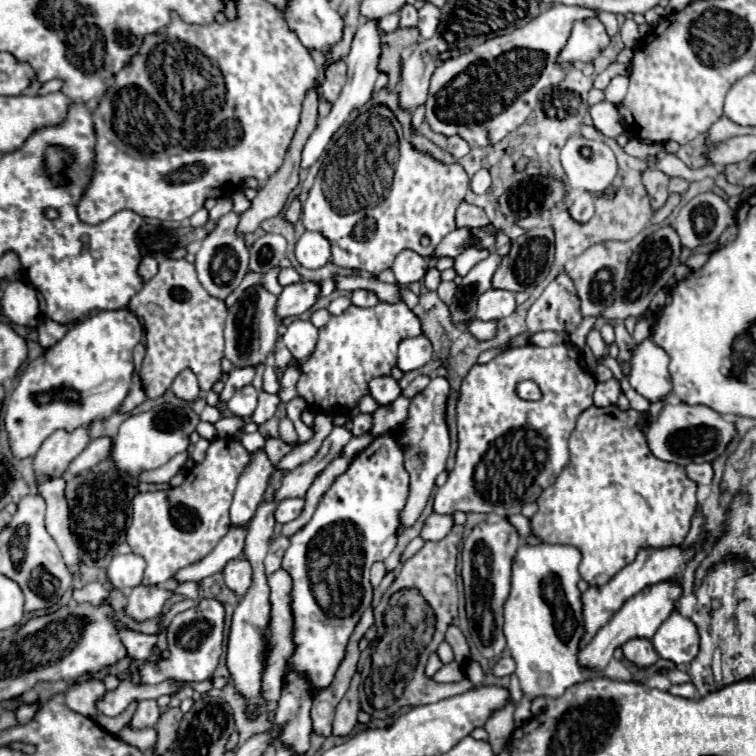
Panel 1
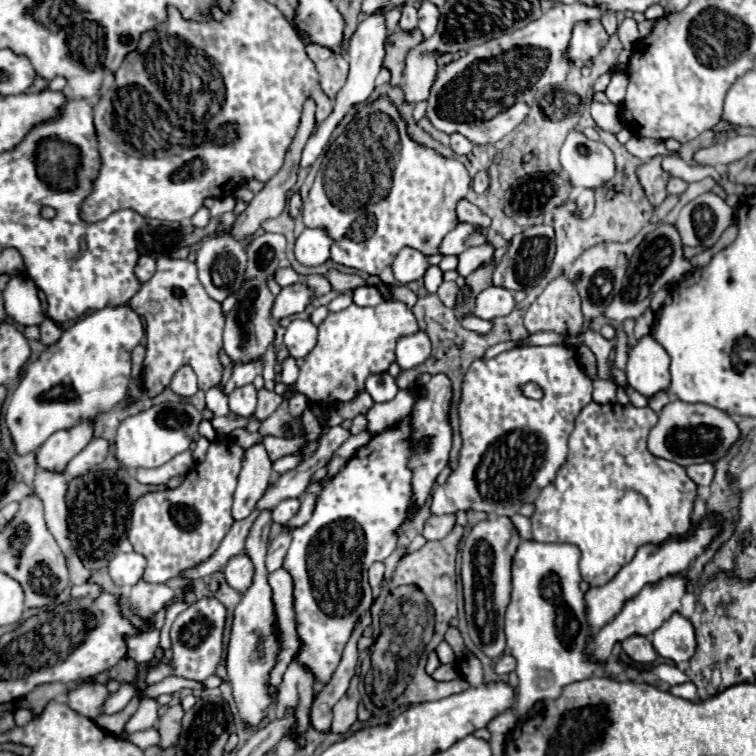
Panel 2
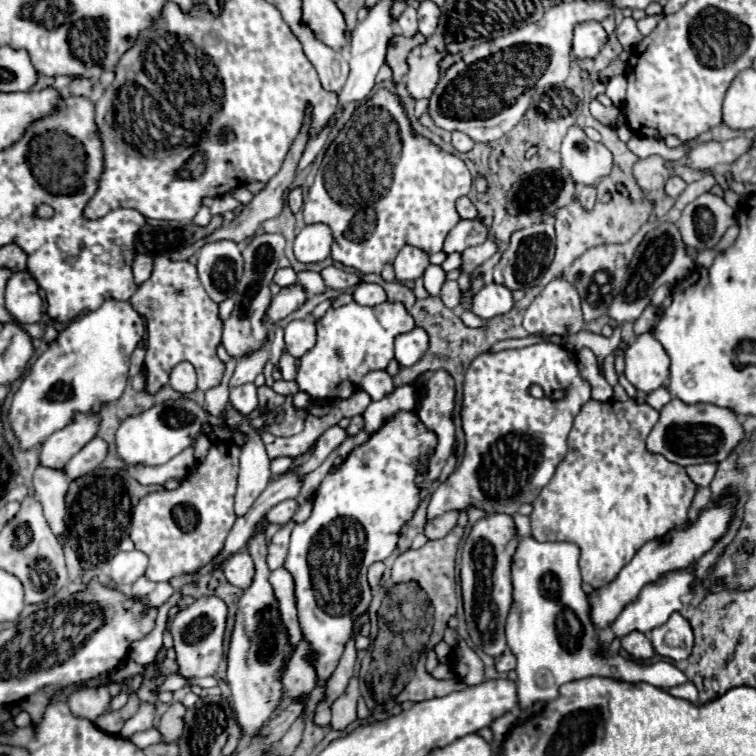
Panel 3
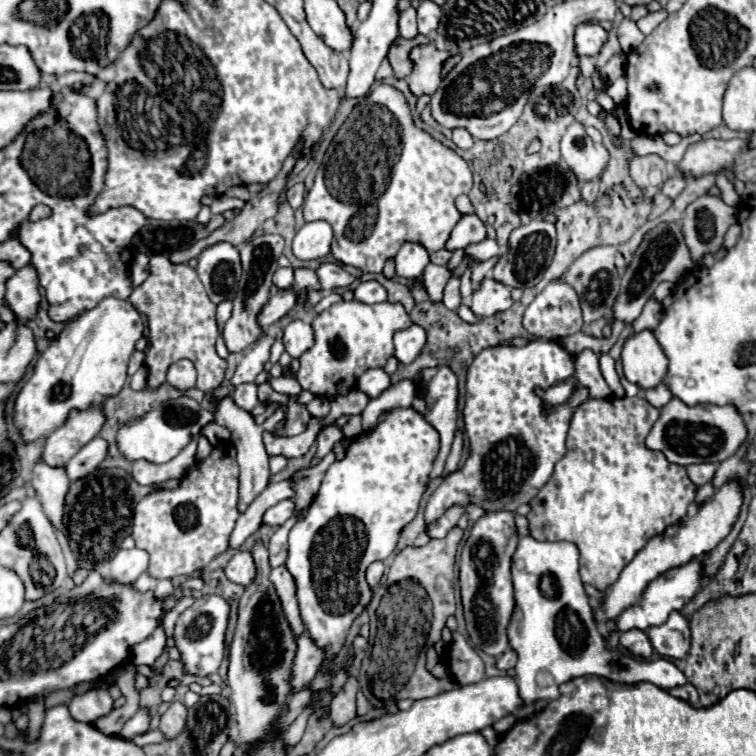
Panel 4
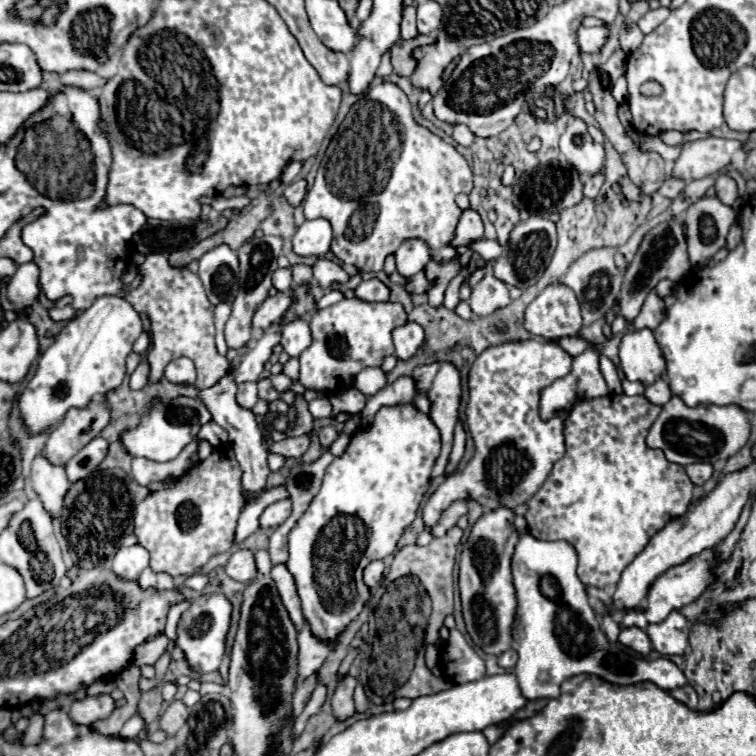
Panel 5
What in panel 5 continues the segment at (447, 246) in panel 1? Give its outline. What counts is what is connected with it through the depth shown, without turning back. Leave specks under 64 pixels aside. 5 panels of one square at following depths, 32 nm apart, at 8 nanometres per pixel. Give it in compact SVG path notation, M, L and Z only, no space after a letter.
M464 210L462 212L462 218L456 226L456 232L454 232L454 238L450 240L450 246L454 248L460 248L460 246L468 246L472 242L478 242L484 238L484 224L478 216L476 210Z

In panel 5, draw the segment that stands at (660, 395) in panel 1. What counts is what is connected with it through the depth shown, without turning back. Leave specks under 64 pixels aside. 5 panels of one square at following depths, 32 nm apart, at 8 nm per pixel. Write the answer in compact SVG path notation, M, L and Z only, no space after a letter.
M652 330L628 332L620 344L620 364L630 382L652 386L666 372L666 360Z

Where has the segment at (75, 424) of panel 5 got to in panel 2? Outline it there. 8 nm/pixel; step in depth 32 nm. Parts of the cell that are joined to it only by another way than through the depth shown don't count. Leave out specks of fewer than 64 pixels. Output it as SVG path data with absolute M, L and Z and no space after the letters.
M92 422L78 424L72 430L58 430L36 452L36 466L40 470L62 474L68 462L78 452L82 452L90 440L92 440Z

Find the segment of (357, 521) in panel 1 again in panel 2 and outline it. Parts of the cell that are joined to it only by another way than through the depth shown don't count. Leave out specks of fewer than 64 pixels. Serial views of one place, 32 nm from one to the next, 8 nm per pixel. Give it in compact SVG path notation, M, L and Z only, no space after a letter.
M404 418L394 428L372 436L372 440L352 456L346 468L324 486L312 518L292 532L292 544L284 558L284 570L288 570L294 578L294 610L300 638L296 660L300 666L310 670L314 680L320 684L328 684L332 680L358 616L372 606L368 568L378 560L386 560L396 548L396 532L404 524L404 516L408 514L408 504L412 500L412 472L406 468L410 454L410 418Z

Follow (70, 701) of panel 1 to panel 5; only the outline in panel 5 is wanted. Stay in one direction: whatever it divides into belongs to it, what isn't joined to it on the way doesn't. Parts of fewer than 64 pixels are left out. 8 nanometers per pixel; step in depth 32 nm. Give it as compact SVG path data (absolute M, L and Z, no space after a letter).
M100 694L100 696L84 696L80 700L74 700L70 706L70 716L76 724L94 724L96 720L108 718L114 710L114 700L110 694Z

